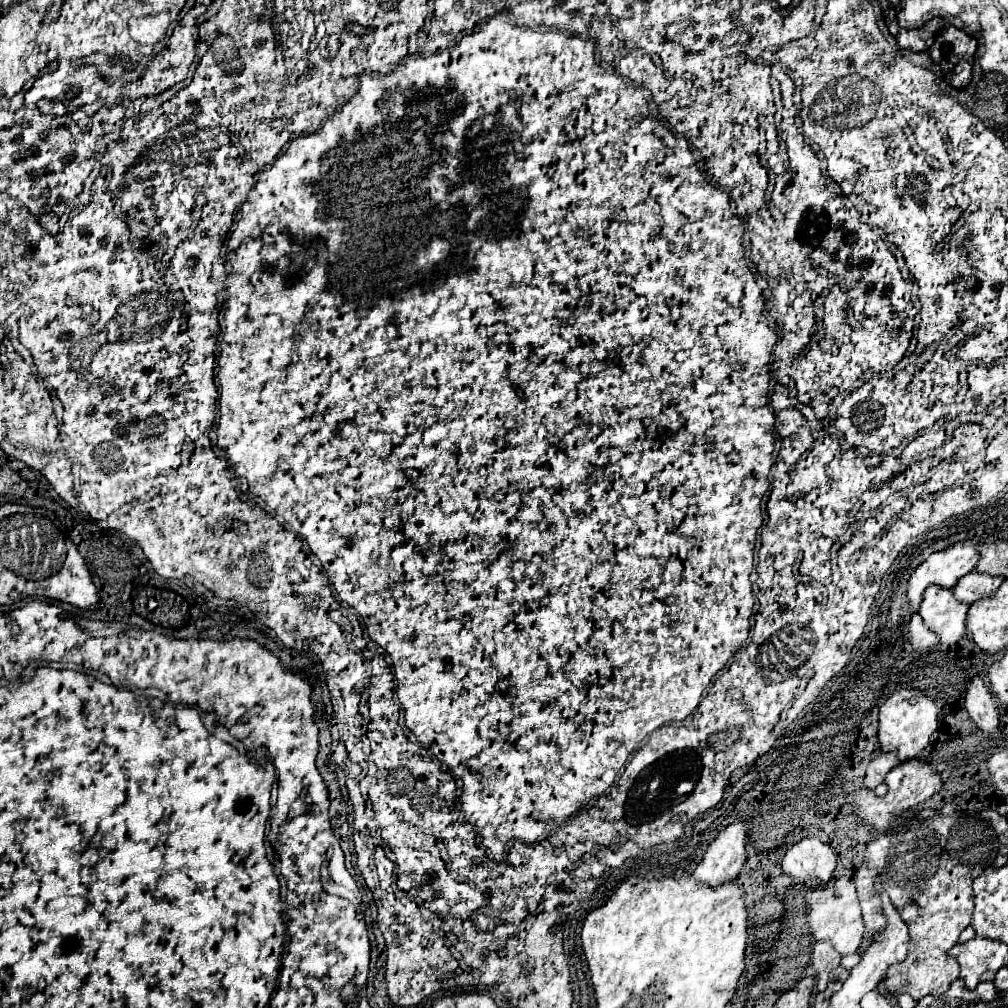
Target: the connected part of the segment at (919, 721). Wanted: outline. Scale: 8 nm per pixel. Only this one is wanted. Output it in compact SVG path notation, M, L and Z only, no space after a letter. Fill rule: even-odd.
M914 689L896 691L882 707L880 707L880 729L878 739L884 753L896 751L900 761L908 761L918 757L930 743L930 737L938 729L938 711L930 697Z

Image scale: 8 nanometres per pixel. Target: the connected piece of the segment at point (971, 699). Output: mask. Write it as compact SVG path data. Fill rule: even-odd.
M974 677L966 693L966 711L974 725L984 733L994 733L998 729L996 701L990 695L982 677Z

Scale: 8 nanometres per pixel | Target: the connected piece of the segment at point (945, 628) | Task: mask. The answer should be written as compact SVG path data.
M930 585L918 609L924 623L940 635L940 643L954 645L966 631L968 605L954 597L954 589Z

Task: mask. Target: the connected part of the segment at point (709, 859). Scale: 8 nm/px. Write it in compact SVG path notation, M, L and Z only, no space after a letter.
M738 817L732 825L722 829L718 837L708 845L704 859L698 863L694 877L710 883L712 887L724 883L724 879L736 879L746 863L746 817Z

